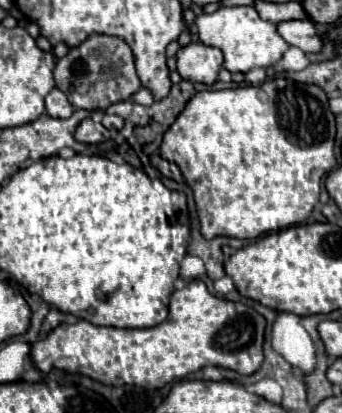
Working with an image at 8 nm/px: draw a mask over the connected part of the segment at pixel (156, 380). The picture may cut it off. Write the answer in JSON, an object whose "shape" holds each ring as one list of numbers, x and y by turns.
{"shape":[[199,279,189,281,183,289,171,295,169,303,169,317,149,329,115,329,115,327,99,327,85,319,79,319,73,325,61,323,53,329,43,341,31,345,31,359,37,369,43,373,55,369,63,369,69,373,81,373,91,379,97,379,105,385,137,385,143,389,161,389,173,379,181,379,189,373,199,371,207,365,219,365,233,369,241,375,255,373,263,363,263,341,265,341,265,327,267,321,255,309,233,303,209,293,207,285]]}

